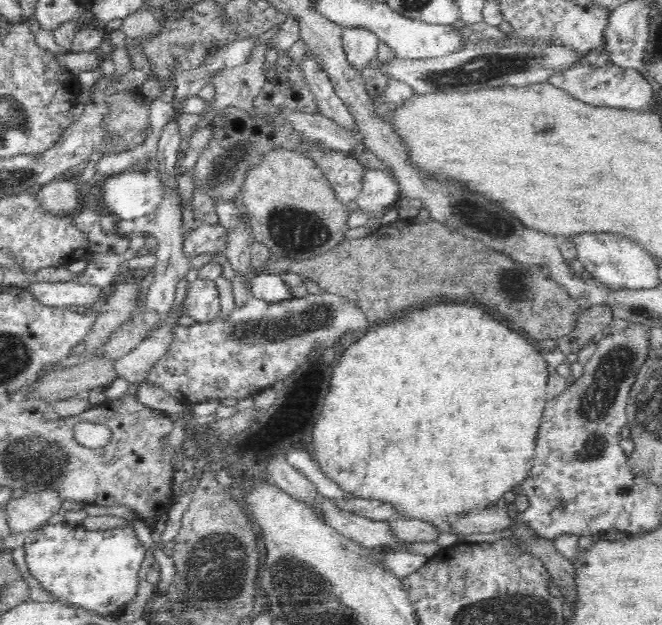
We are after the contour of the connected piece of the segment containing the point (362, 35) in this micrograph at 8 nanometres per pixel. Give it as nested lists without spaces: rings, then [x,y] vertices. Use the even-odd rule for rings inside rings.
[[[367,26],[342,27],[343,45],[348,61],[360,70],[377,56],[380,37]]]

